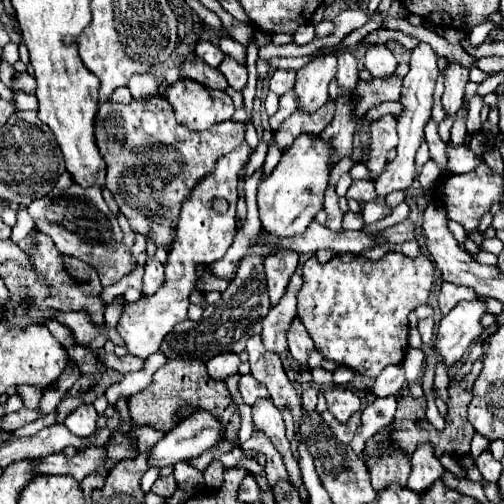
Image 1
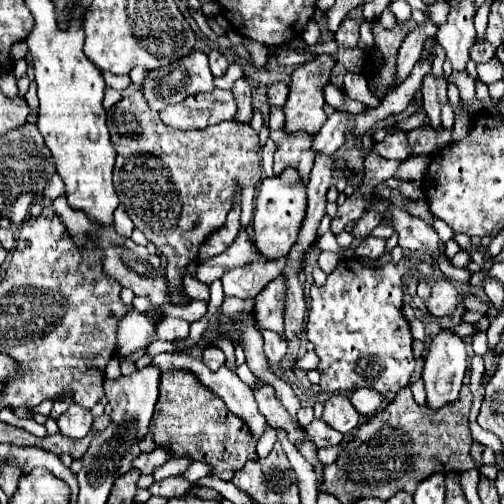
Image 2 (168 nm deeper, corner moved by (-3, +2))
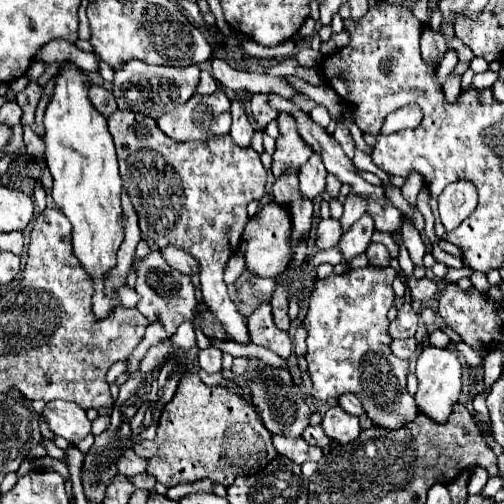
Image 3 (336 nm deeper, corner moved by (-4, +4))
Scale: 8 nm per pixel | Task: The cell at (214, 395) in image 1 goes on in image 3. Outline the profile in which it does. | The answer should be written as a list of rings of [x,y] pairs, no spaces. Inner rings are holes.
[[[190,374],[180,380],[176,398],[164,408],[164,414],[160,416],[160,426],[154,442],[156,454],[150,458],[146,472],[162,482],[166,488],[184,482],[198,482],[204,478],[212,480],[214,484],[230,486],[236,476],[252,476],[278,456],[276,448],[272,446],[272,434],[268,434],[258,414],[252,410],[252,404],[242,396],[232,394],[224,386],[206,386],[198,378],[198,374]]]

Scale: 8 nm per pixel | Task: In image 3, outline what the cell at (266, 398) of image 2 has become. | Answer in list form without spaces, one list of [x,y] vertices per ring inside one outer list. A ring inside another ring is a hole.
[[[274,438],[274,448],[278,450],[280,456],[296,464],[304,464],[306,460],[318,462],[322,458],[322,450],[316,446],[314,448],[308,446],[302,438]]]

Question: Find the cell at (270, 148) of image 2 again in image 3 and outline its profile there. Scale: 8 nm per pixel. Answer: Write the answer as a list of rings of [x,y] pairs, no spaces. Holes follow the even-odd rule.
[[[280,114],[278,124],[280,124],[280,136],[276,140],[276,152],[272,156],[274,164],[271,167],[271,172],[276,178],[286,174],[288,170],[298,172],[302,164],[306,164],[306,160],[312,156],[308,146],[304,146],[304,140],[300,138],[300,134],[296,134],[296,126],[292,118],[288,118],[286,114]]]

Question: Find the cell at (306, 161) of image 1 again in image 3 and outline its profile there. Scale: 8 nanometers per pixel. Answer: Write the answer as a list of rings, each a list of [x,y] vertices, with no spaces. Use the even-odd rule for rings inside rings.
[[[276,202],[266,204],[262,212],[252,216],[242,232],[242,238],[246,240],[246,250],[244,250],[244,260],[246,260],[246,270],[254,276],[262,278],[276,278],[280,276],[286,266],[288,266],[288,214],[276,206]]]

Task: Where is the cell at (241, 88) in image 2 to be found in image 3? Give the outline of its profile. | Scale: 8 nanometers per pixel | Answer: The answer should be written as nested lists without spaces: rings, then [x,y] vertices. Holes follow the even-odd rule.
[[[238,94],[236,100],[232,102],[232,130],[230,130],[230,136],[240,148],[250,148],[250,142],[252,142],[252,136],[254,136],[254,126],[248,120],[242,94]]]

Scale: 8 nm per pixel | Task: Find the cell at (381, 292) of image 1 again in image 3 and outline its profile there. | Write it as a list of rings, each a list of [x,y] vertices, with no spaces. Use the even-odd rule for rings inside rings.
[[[366,266],[348,270],[342,276],[330,274],[324,280],[316,280],[304,318],[308,330],[306,360],[314,398],[330,400],[352,392],[360,398],[372,424],[384,430],[398,430],[418,414],[416,402],[406,388],[408,360],[396,358],[388,348],[392,338],[388,336],[386,314],[396,300],[392,290],[394,276],[392,268],[376,270]]]

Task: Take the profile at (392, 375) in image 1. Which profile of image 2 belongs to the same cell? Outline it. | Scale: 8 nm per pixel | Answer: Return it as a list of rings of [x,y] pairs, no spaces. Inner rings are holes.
[[[359,388],[359,390],[353,392],[351,402],[353,402],[353,406],[357,408],[359,414],[373,416],[373,414],[377,414],[377,410],[383,406],[385,398],[383,398],[381,392],[377,392],[377,390],[373,390],[373,388]]]

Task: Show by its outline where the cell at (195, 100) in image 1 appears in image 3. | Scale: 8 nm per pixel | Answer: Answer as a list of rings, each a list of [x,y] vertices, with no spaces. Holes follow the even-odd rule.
[[[216,90],[210,96],[194,94],[188,102],[180,104],[174,112],[164,114],[156,120],[158,128],[178,142],[190,142],[190,140],[210,140],[216,136],[224,136],[230,132],[230,100],[226,98],[224,90]]]

